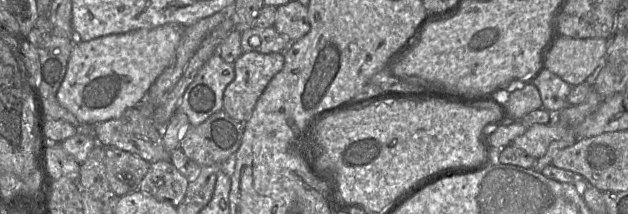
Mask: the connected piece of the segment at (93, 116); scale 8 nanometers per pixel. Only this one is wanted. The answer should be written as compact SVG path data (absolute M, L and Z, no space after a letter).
M169 23L153 29L138 29L76 42L68 59L66 74L56 93L59 104L70 111L81 124L119 118L127 109L138 106L145 99L150 86L173 59L183 30L184 26Z

